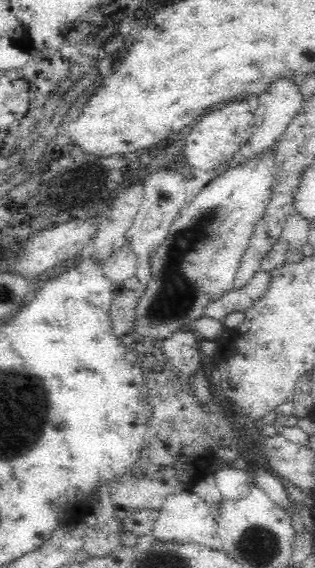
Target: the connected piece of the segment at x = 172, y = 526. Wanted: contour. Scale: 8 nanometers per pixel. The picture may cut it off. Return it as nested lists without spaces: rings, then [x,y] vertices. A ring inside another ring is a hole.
[[[191,491],[169,495],[157,511],[158,517],[151,533],[160,541],[177,541],[181,544],[193,542],[223,550],[215,519],[215,510],[216,507]]]

